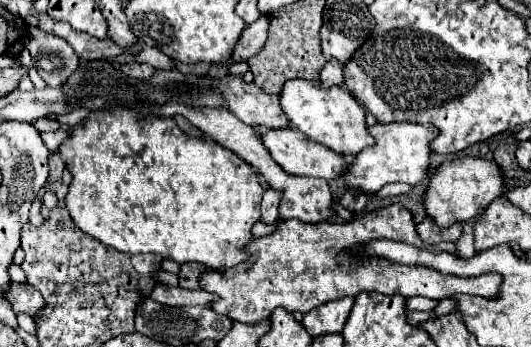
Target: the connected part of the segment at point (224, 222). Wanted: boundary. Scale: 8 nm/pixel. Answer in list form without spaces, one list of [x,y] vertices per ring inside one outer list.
[[[118,107],[114,111],[92,111],[82,123],[74,125],[70,131],[70,137],[60,145],[60,157],[66,163],[66,169],[72,175],[72,183],[70,183],[70,191],[64,197],[66,207],[70,211],[72,221],[76,223],[78,229],[82,229],[84,233],[88,233],[90,237],[98,239],[100,243],[114,247],[116,251],[122,253],[130,253],[130,255],[138,255],[138,253],[156,253],[162,255],[164,259],[174,259],[176,263],[202,263],[206,267],[218,269],[218,267],[226,267],[226,265],[238,265],[242,261],[246,261],[248,257],[242,253],[242,247],[252,239],[252,225],[256,221],[260,221],[260,199],[262,199],[262,185],[258,181],[256,171],[244,161],[240,159],[236,153],[232,153],[230,149],[214,143],[214,141],[206,141],[206,139],[196,139],[196,137],[188,137],[172,117],[162,117],[162,115],[154,115],[148,113],[146,117],[138,117],[138,113],[134,109],[128,107]]]

